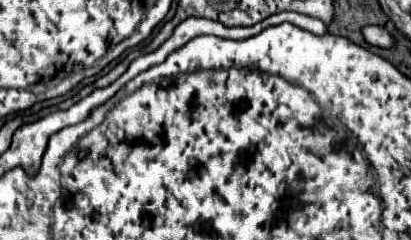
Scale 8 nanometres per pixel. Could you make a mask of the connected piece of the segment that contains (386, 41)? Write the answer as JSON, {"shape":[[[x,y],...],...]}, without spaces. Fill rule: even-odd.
{"shape":[[[365,26],[361,30],[363,38],[367,44],[371,46],[379,46],[379,48],[391,48],[393,46],[393,38],[389,36],[389,32],[385,28],[379,28],[379,26]]]}

